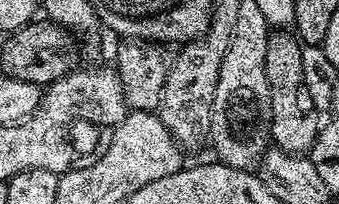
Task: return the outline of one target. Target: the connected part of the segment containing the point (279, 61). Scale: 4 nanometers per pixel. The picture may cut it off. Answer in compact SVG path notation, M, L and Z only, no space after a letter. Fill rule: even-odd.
M287 30L272 31L265 46L265 78L269 82L271 103L270 139L274 147L296 154L310 153L321 127L320 109L315 107L313 98L309 98L309 90L305 86L303 49L304 45Z

